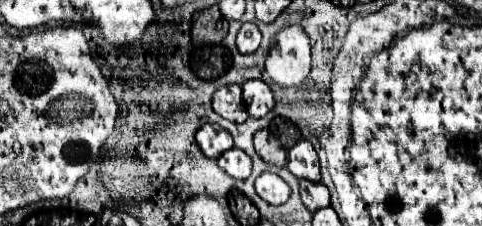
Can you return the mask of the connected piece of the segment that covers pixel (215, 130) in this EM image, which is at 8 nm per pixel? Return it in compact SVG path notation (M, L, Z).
M204 124L196 132L196 142L208 158L218 158L222 152L226 152L234 146L232 136L218 124Z

